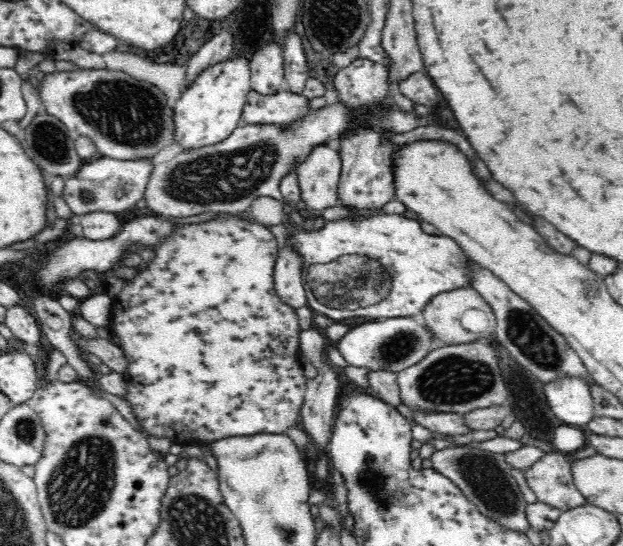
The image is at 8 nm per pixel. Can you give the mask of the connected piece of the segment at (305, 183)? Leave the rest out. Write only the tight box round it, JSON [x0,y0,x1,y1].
[297,146,342,210]

